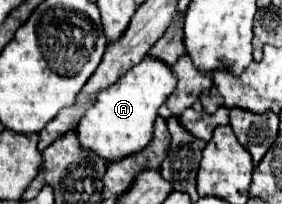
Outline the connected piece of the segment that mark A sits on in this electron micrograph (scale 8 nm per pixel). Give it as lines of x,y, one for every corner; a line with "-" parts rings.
149,56
143,58
135,68
121,76
117,84
103,90
97,96
97,104
87,110
77,128
81,148
95,152
107,164
141,152
151,142
157,110
167,102
175,84
175,74
167,64

